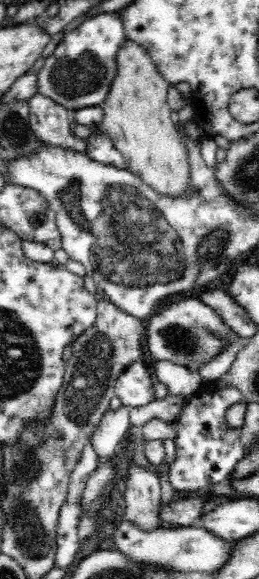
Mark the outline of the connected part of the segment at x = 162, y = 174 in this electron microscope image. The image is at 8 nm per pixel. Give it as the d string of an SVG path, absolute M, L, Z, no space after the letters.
M128 38L119 49L116 62L117 75L109 87L108 97L100 104L103 109L102 123L95 126L77 124L72 129L73 134L86 139L94 130L105 133L122 153L128 170L146 185L169 197L186 195L190 189L189 150L180 127L170 119L172 109L167 104L167 95L171 84L155 69L150 54Z

